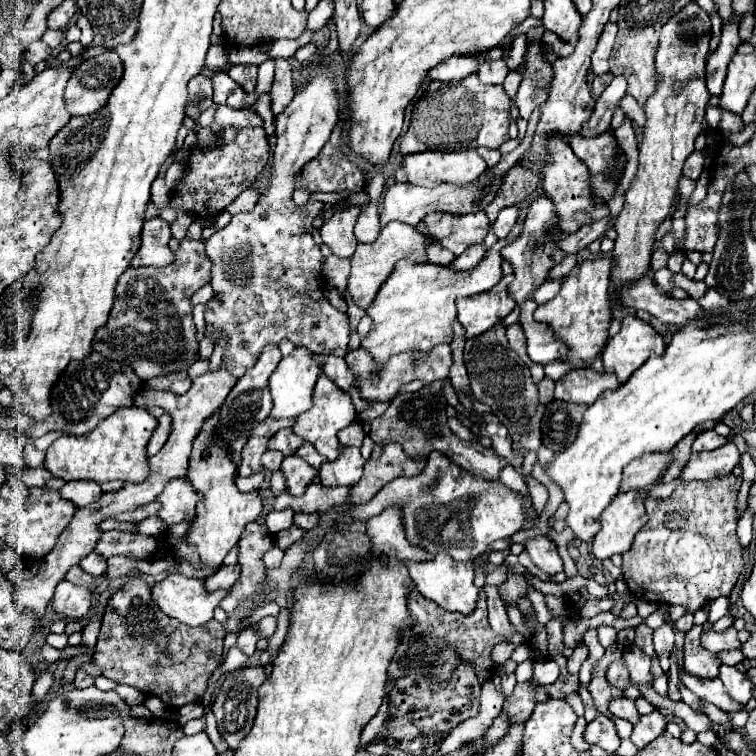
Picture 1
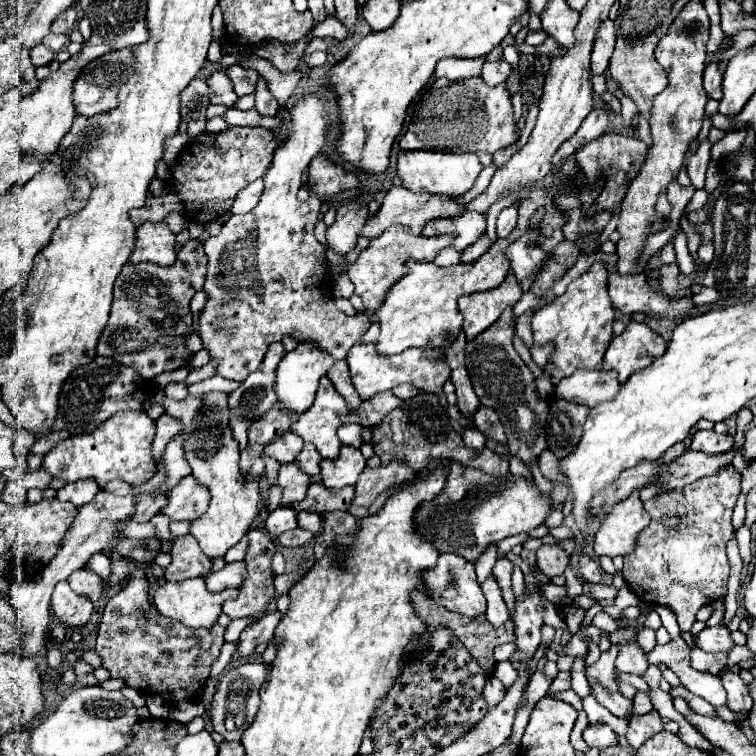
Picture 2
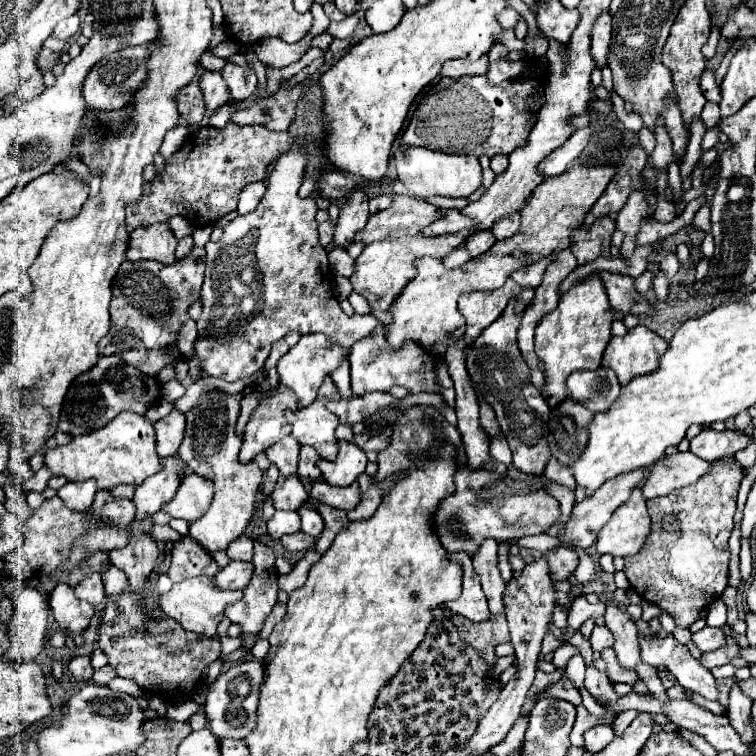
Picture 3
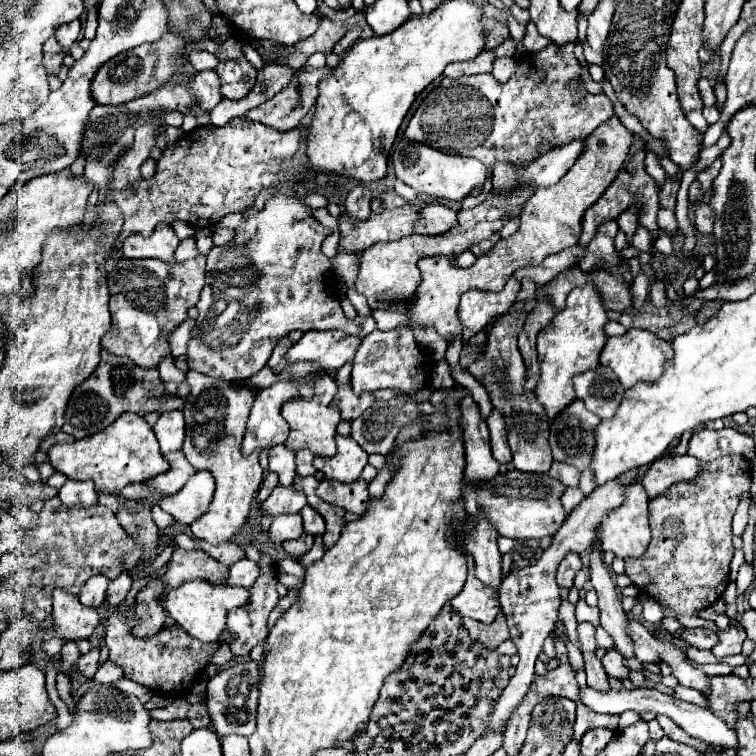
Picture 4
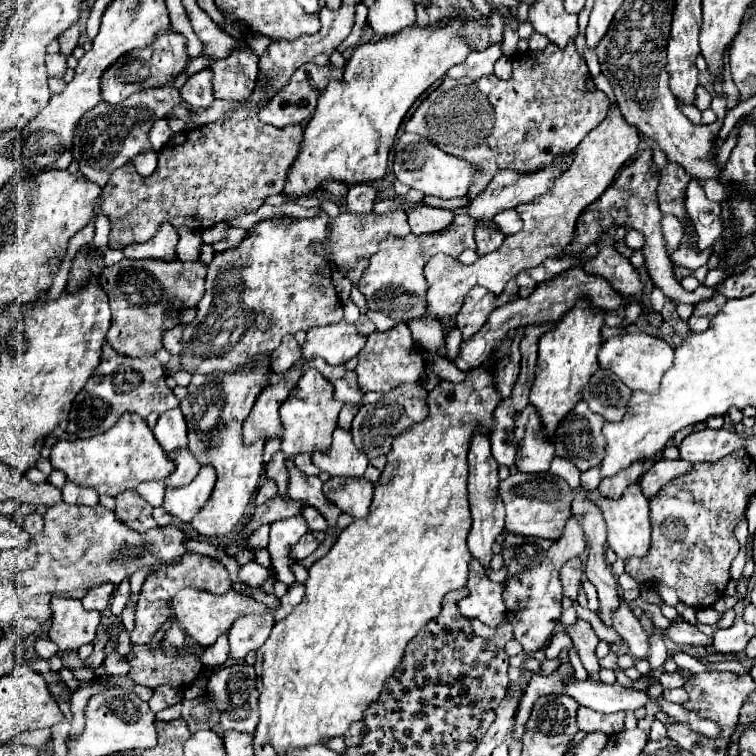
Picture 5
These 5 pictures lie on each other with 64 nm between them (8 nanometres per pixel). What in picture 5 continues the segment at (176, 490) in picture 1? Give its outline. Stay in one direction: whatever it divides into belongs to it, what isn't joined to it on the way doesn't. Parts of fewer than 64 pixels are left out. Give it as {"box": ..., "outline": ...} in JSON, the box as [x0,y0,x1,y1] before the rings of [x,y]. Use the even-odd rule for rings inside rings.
{"box":[162,466,216,522],"outline":[[[202,466],[198,476],[190,484],[180,488],[168,488],[162,506],[174,518],[182,522],[190,522],[206,504],[214,484],[216,484],[216,470],[212,466]]]}

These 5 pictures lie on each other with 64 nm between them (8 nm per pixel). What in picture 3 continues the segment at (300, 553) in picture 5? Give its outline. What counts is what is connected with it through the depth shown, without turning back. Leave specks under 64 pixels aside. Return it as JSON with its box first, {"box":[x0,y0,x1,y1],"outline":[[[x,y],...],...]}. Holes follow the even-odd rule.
{"box":[280,532,316,552],"outline":[[[296,532],[296,534],[292,534],[292,536],[282,536],[282,538],[280,538],[280,544],[282,544],[284,550],[288,550],[288,552],[304,552],[304,550],[312,548],[314,542],[316,542],[316,540],[314,540],[312,536],[308,536],[308,534],[304,534],[304,532]]]}

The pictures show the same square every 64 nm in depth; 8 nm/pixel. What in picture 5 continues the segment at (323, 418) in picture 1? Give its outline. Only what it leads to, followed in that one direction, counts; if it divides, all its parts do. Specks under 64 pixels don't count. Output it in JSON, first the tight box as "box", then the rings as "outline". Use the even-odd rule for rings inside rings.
{"box":[280,368,344,456],"outline":[[[310,368],[302,374],[298,384],[292,390],[292,396],[288,398],[288,404],[280,408],[280,422],[284,426],[282,434],[282,452],[286,456],[296,456],[300,452],[316,452],[316,450],[328,450],[332,444],[332,432],[338,424],[338,412],[344,404],[334,400],[332,386],[324,380],[324,376]]]}

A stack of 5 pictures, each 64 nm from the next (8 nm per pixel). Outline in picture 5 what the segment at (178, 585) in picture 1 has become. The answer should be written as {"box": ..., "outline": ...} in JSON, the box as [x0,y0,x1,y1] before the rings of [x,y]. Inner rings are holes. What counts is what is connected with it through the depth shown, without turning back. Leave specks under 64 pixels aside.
{"box":[172,588,266,646],"outline":[[[184,588],[172,598],[172,610],[184,628],[184,632],[202,646],[212,646],[220,634],[228,634],[234,620],[242,614],[264,614],[266,606],[230,590],[224,596],[210,596],[210,592],[196,592],[194,588]]]}

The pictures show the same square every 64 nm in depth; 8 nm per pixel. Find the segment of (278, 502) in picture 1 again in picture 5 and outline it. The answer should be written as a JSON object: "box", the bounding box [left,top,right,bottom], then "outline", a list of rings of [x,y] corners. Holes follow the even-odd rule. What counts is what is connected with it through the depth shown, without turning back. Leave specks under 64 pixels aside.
{"box":[324,478,374,518],"outline":[[[330,478],[324,484],[324,494],[344,514],[364,518],[368,516],[368,506],[374,496],[374,484],[366,478]]]}

